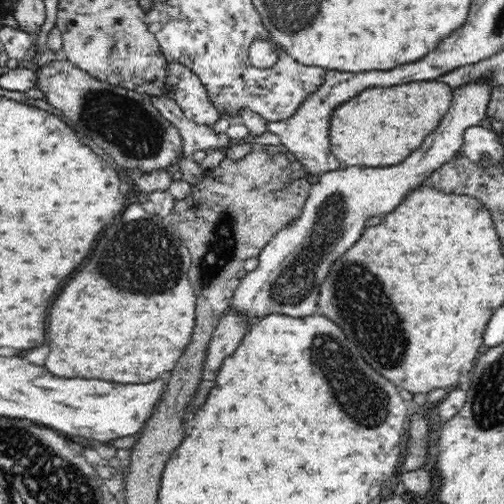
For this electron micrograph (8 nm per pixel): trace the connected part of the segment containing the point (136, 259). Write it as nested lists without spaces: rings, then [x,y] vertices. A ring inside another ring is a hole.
[[[141,203],[128,204],[120,218],[104,228],[92,256],[80,266],[72,284],[64,286],[48,314],[48,370],[60,378],[112,378],[112,382],[124,384],[150,382],[158,372],[170,372],[190,342],[196,316],[196,295],[188,282],[191,254],[169,227],[169,220],[149,214]]]

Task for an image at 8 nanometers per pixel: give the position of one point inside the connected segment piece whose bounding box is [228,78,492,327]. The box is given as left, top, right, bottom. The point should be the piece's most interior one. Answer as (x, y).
(286, 281)

